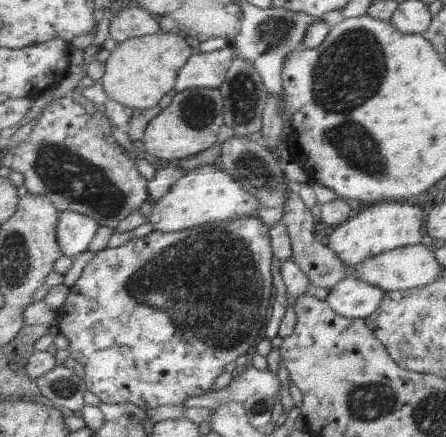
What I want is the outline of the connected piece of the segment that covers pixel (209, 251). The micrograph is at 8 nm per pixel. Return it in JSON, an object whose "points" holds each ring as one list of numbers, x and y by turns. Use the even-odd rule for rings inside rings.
{"points":[[246,217,236,221,210,222,201,226,196,226,194,229,188,229,188,231,172,231,170,233,166,231,154,230,147,236,133,239,126,245,119,246,117,248,106,248,105,250,98,252,94,259,87,263,87,266,85,267,82,275,79,277,79,280,69,289,66,289,65,302,58,310,57,317,60,334,70,339,72,357,84,365,86,371,85,379,88,382,90,392,97,394,100,397,100,401,106,403,134,403,144,408,157,408,167,405,185,405,188,398,198,397,198,395,206,395,206,393,214,390,216,379,218,379,218,377,226,371,226,367,228,367,230,363,234,363,238,357,250,357,252,352,255,350,256,345,264,336,264,331,266,327,268,327,268,323,270,323,268,315,270,315,270,305,272,305,272,297,274,297,274,291,276,291,276,285,274,285,274,273,272,273,272,263,274,263,275,250,271,236,271,227,267,223,264,223,264,221,262,221,259,217]]}

